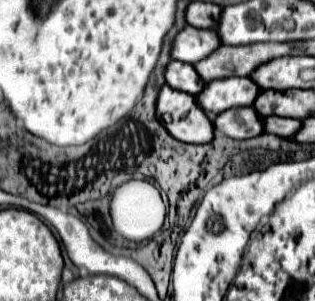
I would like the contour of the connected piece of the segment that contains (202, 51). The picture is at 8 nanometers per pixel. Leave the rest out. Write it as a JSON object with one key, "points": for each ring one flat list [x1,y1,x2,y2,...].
{"points":[[187,25,175,39,173,45,173,59,183,61,183,63,199,63,205,57,209,57,215,49,219,49,223,43,217,35,215,29,197,29]]}

